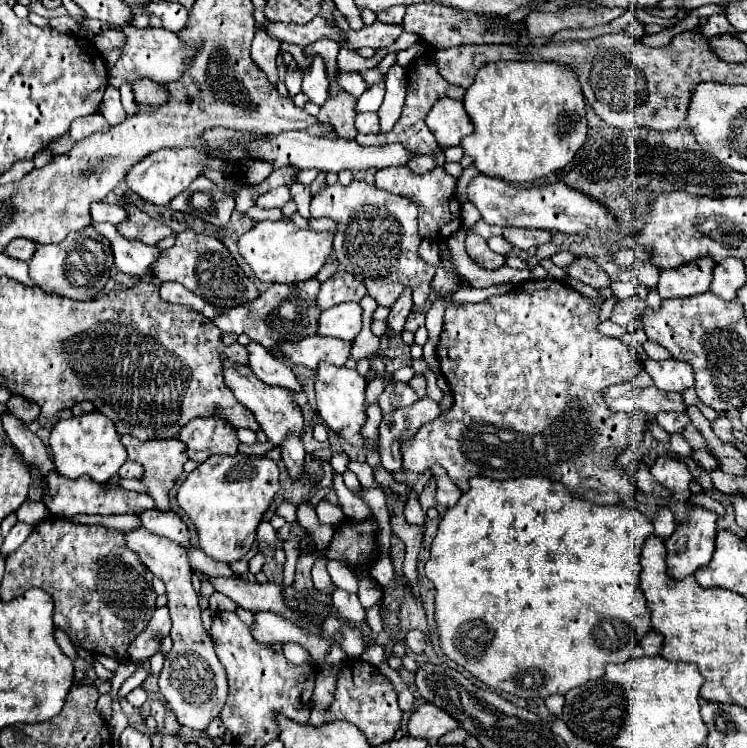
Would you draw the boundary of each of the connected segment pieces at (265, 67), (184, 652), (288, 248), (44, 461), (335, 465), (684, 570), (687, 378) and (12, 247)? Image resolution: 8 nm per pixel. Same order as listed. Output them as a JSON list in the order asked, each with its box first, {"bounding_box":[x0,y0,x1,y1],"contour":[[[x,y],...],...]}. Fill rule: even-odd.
[{"bounding_box":[252,27,280,87],"contour":[[[258,27],[254,41],[252,41],[252,59],[266,73],[272,87],[276,87],[276,83],[278,83],[278,69],[276,69],[278,53],[280,53],[280,43],[276,39],[268,37],[264,27]]]},{"bounding_box":[124,527,228,729],"contour":[[[144,527],[126,531],[124,541],[130,551],[138,555],[138,559],[164,581],[168,609],[172,619],[172,649],[164,655],[164,669],[158,679],[158,689],[170,707],[170,711],[180,719],[180,725],[190,729],[206,729],[208,723],[220,715],[220,709],[228,695],[226,685],[226,671],[220,665],[210,635],[202,629],[200,621],[200,607],[198,607],[198,593],[192,587],[192,569],[188,565],[186,551],[168,537],[154,535]]]},{"bounding_box":[238,221,332,283],"contour":[[[260,221],[238,239],[238,251],[254,275],[266,283],[300,283],[312,279],[332,253],[332,233],[298,229],[292,221]]]},{"bounding_box":[2,411,54,475],"contour":[[[10,411],[2,413],[2,425],[6,435],[10,437],[10,441],[20,449],[20,453],[26,457],[26,461],[30,465],[38,465],[42,475],[48,475],[50,471],[54,471],[54,463],[48,457],[48,451],[44,447],[44,443],[24,427],[24,423]]]},{"bounding_box":[330,453,348,473],"contour":[[[334,453],[332,455],[332,459],[330,459],[330,465],[332,465],[332,469],[336,471],[336,473],[344,473],[346,471],[346,467],[348,467],[348,455],[346,453]]]},{"bounding_box":[666,505,718,579],"contour":[[[700,505],[692,507],[688,519],[666,539],[668,573],[674,579],[694,575],[698,567],[708,565],[714,553],[718,515]]]},{"bounding_box":[644,359,694,391],"contour":[[[646,359],[644,369],[650,373],[656,387],[660,387],[662,391],[684,391],[684,389],[694,385],[692,365],[684,363],[684,361]]]},{"bounding_box":[6,239,36,261],"contour":[[[14,239],[8,247],[6,247],[6,253],[14,259],[24,259],[28,261],[32,255],[34,255],[34,249],[36,249],[36,243],[32,243],[30,239]]]}]

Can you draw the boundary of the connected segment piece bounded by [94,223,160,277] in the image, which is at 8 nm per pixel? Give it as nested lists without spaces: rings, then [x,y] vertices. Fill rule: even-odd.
[[[94,223],[94,227],[112,243],[112,253],[116,259],[116,267],[122,273],[146,277],[152,275],[152,263],[156,263],[156,257],[160,255],[158,247],[136,243],[130,239],[124,239],[112,223]]]

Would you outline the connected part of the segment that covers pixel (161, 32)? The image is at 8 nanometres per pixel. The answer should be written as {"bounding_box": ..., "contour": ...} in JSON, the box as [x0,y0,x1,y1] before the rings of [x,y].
{"bounding_box":[108,27,192,87],"contour":[[[128,27],[124,31],[126,45],[116,61],[114,67],[108,69],[108,83],[112,87],[120,87],[122,83],[132,83],[138,77],[150,77],[156,83],[170,83],[180,79],[182,71],[186,69],[186,61],[192,57],[192,51],[186,49],[186,45],[178,39],[176,33],[170,33],[166,29],[134,29]]]}

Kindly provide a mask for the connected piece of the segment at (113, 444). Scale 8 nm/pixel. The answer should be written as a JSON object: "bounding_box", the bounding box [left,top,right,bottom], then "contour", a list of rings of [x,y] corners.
{"bounding_box":[50,411,126,483],"contour":[[[98,411],[80,417],[60,419],[50,431],[50,453],[60,475],[70,479],[90,475],[92,479],[96,479],[96,483],[106,483],[126,461],[126,451],[120,443],[120,435],[114,429],[114,423]]]}

